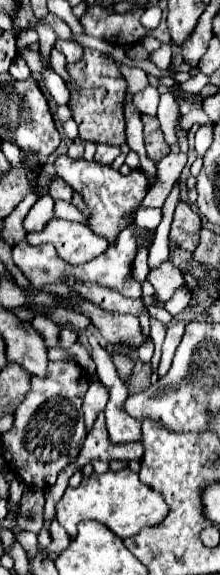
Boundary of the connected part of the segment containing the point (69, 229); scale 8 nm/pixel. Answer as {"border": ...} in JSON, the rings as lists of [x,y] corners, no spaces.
{"border":[[[53,217],[43,231],[27,233],[23,241],[27,241],[29,245],[51,243],[57,249],[59,257],[63,257],[63,261],[71,265],[81,265],[83,261],[91,261],[109,247],[107,241],[91,233],[87,225],[57,217]]]}

